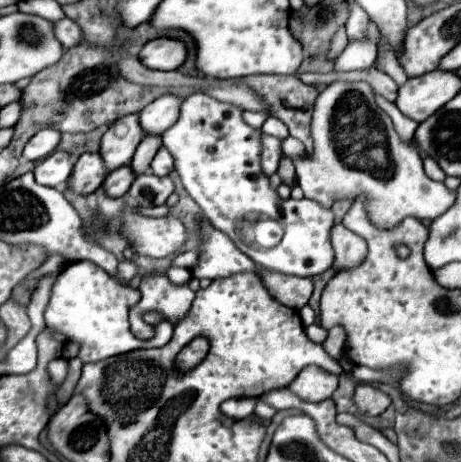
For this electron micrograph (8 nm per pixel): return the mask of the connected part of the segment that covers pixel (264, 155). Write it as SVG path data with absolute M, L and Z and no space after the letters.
M263 134L261 136L261 170L271 176L279 166L279 156L281 156L281 140Z

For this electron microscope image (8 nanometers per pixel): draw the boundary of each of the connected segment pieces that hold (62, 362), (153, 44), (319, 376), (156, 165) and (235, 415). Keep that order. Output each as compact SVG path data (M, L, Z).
M57 358L57 360L49 362L47 372L49 372L53 384L61 384L65 380L65 376L67 376L67 360L65 358Z
M157 38L141 48L141 62L151 70L177 70L185 62L185 46L179 40Z
M307 366L299 376L289 384L289 390L307 402L321 402L331 398L337 388L337 376L321 370L319 366Z
M159 148L159 152L151 162L151 172L157 176L167 176L171 170L173 170L173 156L165 148Z
M235 398L221 404L221 412L233 420L243 420L253 414L255 398Z

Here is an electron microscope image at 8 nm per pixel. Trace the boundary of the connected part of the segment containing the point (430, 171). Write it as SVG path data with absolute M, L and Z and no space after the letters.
M425 158L423 164L425 164L425 174L427 174L431 180L439 180L439 182L445 180L443 170L439 170L439 164L437 164L433 158Z

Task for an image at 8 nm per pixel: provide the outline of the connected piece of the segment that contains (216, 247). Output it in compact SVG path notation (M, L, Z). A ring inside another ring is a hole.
M203 222L201 234L203 234L203 252L201 252L199 264L191 270L193 278L215 280L231 274L241 274L241 272L257 274L255 262L247 258L231 242L231 238L227 238L227 234L211 228L209 222Z

